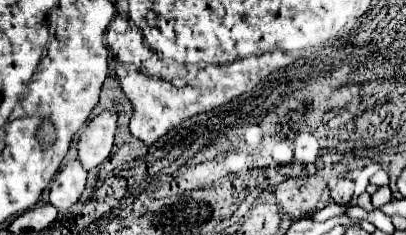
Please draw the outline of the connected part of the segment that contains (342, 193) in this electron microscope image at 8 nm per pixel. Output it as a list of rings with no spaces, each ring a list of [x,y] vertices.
[[[346,177],[338,179],[336,185],[334,185],[334,189],[330,191],[330,195],[332,195],[332,199],[334,199],[336,203],[340,203],[340,205],[348,203],[348,201],[352,199],[352,195],[354,195],[354,181],[350,181],[350,179],[346,179]]]

